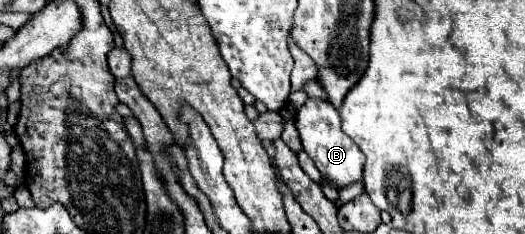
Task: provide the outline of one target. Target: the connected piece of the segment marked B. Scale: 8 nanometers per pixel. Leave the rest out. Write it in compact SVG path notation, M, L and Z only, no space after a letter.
M309 98L307 104L297 110L295 126L299 130L299 136L301 136L301 142L303 142L303 150L311 156L311 160L315 162L315 166L319 168L319 172L325 178L333 180L341 188L347 188L349 184L363 180L365 156L359 150L359 146L347 134L343 134L339 112L329 102Z

